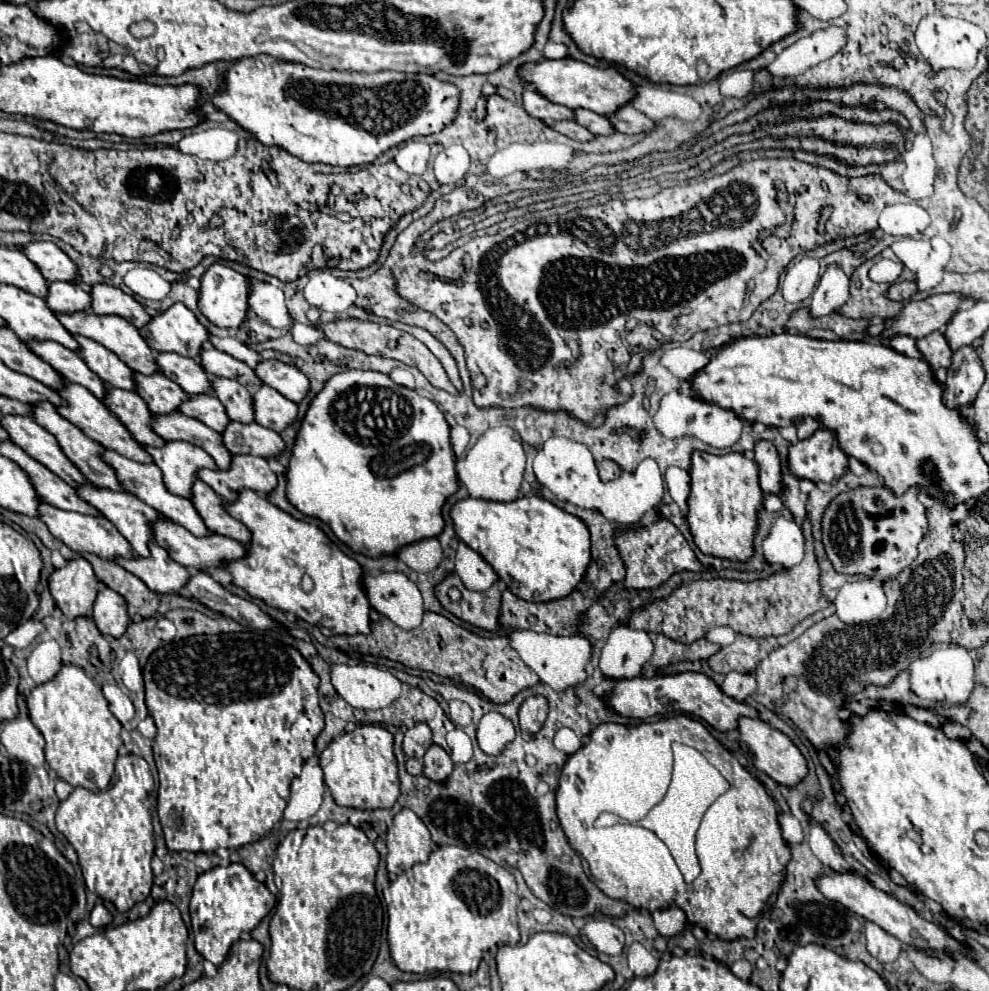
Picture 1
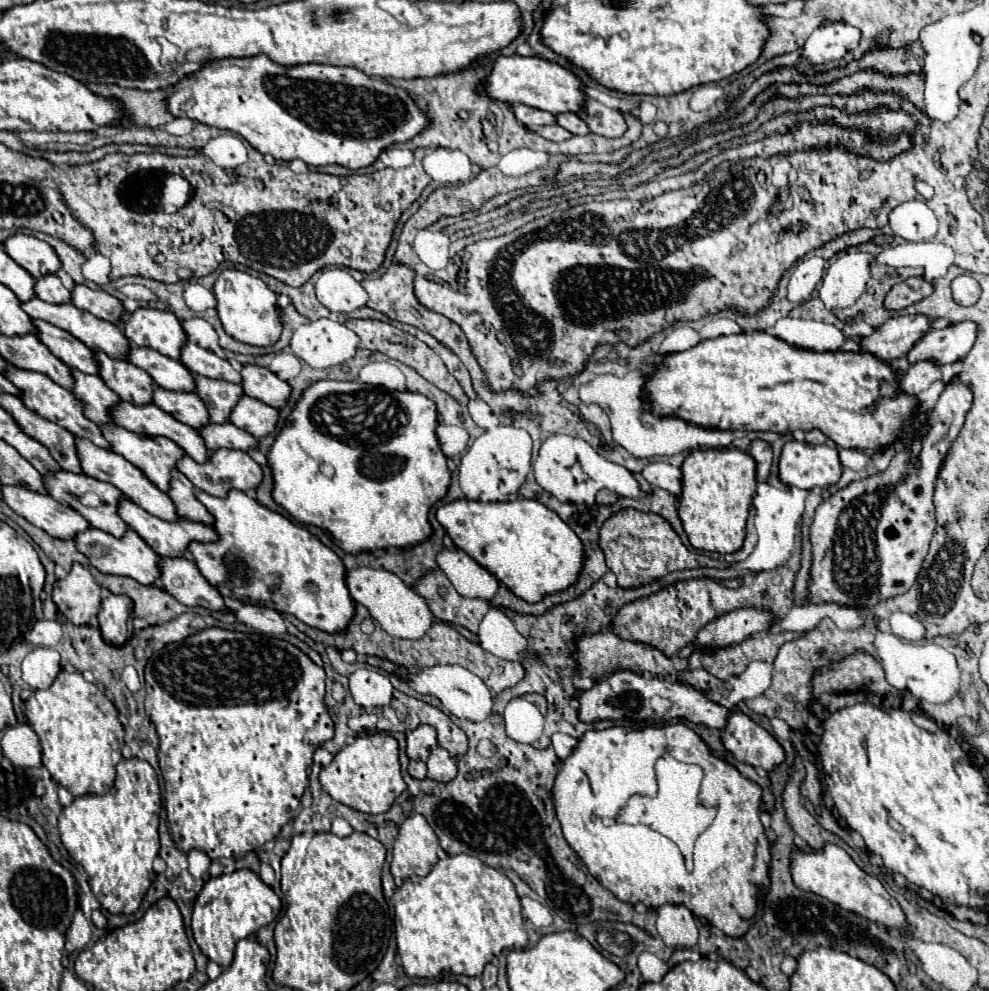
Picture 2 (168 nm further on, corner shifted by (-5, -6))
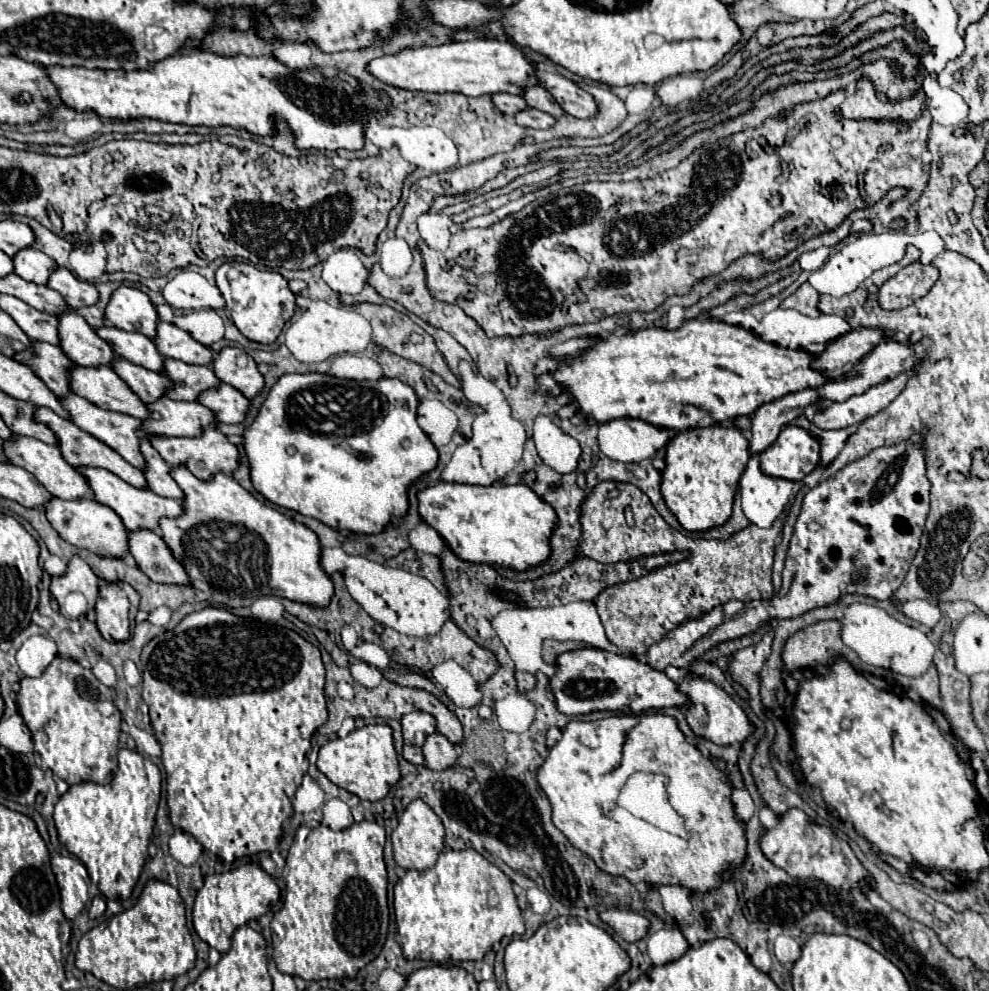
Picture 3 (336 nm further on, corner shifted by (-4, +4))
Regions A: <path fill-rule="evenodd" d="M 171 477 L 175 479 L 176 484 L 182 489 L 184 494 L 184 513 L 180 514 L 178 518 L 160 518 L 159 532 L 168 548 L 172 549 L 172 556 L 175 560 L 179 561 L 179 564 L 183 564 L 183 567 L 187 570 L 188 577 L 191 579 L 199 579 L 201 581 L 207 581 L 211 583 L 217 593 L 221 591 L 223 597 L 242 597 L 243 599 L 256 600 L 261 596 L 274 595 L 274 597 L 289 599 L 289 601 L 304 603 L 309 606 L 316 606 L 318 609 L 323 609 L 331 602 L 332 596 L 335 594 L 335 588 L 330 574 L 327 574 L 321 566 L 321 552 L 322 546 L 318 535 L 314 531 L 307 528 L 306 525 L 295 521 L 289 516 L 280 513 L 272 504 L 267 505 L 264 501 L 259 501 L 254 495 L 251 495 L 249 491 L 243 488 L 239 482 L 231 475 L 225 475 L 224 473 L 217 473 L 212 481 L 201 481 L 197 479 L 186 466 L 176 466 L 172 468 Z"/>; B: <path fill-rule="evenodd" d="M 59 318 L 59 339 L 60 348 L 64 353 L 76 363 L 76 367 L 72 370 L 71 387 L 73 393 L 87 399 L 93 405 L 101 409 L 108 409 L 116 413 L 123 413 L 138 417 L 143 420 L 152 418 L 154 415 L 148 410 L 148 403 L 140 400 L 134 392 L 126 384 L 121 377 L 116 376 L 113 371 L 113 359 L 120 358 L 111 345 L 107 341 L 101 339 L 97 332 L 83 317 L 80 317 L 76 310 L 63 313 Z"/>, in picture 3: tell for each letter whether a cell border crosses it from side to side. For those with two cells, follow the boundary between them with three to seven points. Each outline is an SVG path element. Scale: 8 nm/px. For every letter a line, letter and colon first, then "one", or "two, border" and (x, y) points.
A: one
B: two, border (76, 365), (106, 365), (111, 367)

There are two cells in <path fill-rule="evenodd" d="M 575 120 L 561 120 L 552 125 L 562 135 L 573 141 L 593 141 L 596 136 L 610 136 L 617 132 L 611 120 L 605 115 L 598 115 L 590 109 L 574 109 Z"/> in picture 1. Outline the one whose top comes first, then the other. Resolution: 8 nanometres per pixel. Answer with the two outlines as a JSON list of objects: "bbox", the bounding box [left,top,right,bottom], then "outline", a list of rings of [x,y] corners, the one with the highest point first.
[{"bbox":[574,109,617,136],"outline":[[[574,109],[575,121],[587,127],[595,136],[610,136],[617,132],[611,120],[605,115],[598,115],[590,109]]]},{"bbox":[552,120,596,142],"outline":[[[561,120],[552,125],[552,127],[562,135],[570,137],[573,141],[588,142],[596,138],[587,127],[579,125],[575,120]]]}]

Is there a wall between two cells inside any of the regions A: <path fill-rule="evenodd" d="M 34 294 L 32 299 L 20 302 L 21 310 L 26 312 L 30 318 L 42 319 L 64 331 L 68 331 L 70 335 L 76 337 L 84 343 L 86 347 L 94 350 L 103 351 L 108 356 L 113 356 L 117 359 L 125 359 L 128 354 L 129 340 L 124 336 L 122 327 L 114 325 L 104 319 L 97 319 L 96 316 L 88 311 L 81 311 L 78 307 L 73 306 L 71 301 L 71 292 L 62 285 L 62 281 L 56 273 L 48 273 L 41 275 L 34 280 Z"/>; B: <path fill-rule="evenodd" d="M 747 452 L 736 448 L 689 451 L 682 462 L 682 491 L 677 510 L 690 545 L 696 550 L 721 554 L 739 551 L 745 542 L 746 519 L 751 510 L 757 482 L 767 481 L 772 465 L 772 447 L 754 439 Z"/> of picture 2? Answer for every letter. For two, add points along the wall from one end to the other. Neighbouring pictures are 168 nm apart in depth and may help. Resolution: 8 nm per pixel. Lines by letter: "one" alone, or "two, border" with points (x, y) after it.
A: two, border (35, 296), (47, 302), (69, 303)
B: two, border (748, 451), (755, 462), (756, 482)

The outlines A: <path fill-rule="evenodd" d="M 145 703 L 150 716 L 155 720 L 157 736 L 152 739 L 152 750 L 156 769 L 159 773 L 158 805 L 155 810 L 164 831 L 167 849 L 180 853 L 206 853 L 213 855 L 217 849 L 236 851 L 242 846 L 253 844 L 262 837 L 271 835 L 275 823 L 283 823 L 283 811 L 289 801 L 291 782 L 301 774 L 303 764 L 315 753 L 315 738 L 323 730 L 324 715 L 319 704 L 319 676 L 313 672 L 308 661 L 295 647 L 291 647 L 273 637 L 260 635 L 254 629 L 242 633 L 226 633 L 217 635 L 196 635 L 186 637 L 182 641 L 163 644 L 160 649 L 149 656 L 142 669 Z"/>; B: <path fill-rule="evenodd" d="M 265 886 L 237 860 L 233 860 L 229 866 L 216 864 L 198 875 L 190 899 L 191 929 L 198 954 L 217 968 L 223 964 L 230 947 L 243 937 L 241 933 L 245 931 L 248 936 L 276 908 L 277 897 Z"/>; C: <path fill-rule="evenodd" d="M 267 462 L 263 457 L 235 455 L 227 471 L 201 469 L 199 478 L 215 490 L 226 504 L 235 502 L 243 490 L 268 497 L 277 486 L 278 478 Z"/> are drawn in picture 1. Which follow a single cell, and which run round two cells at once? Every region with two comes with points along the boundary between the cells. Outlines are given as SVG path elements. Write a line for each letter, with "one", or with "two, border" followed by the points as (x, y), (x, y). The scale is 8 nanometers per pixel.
A: one
B: one
C: one

